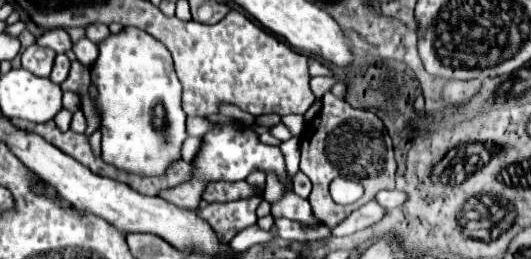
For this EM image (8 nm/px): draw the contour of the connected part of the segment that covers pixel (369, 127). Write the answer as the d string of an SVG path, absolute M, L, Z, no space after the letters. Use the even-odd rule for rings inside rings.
M332 92L324 94L322 110L314 116L312 122L306 124L300 136L300 146L302 146L302 172L312 180L312 194L308 202L312 204L316 218L326 226L340 224L352 210L370 202L380 190L394 190L396 180L394 148L388 132L384 134L382 120L370 110L350 106L344 98L338 98ZM338 176L358 180L364 186L364 196L350 206L334 204L328 186Z

